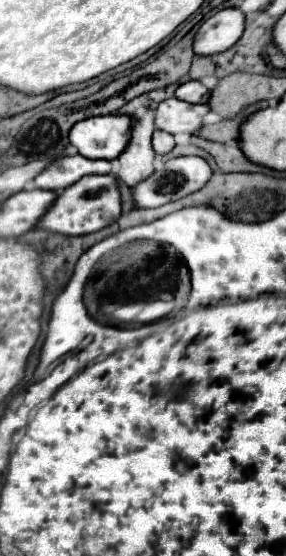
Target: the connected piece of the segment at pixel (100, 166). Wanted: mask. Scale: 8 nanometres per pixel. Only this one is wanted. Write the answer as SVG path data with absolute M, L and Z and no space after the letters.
M62 155L34 177L34 185L38 189L50 189L60 193L86 175L106 175L110 171L110 161L88 159L82 155Z

